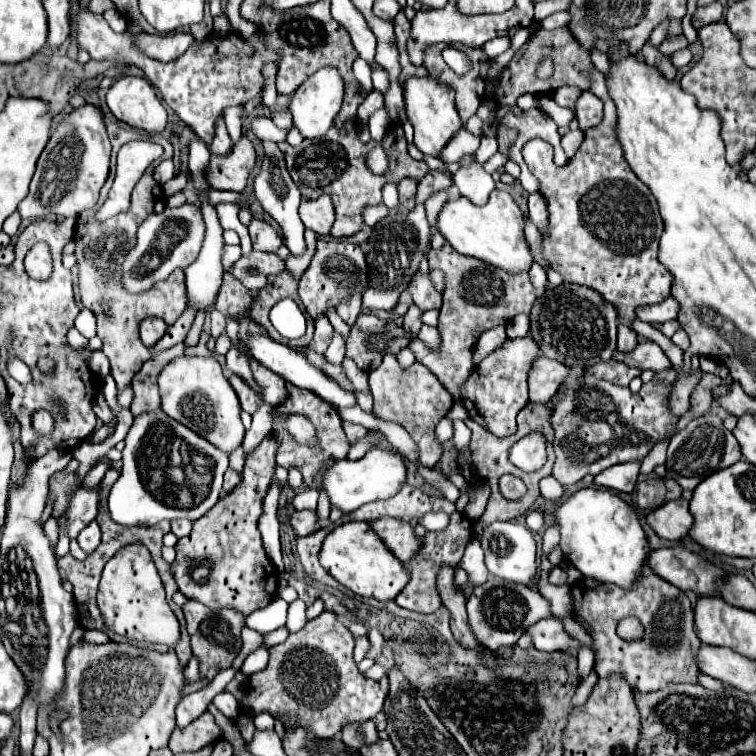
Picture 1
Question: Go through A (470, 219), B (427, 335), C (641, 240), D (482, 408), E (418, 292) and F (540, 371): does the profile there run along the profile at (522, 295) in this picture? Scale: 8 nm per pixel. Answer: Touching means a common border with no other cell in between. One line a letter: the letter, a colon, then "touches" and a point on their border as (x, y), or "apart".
A: touches (484, 261)
B: touches (436, 345)
C: apart
D: touches (463, 382)
E: touches (441, 301)
F: apart

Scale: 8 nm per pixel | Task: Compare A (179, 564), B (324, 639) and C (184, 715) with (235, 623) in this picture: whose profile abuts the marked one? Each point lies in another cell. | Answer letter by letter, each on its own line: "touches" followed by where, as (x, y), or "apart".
A: touches (217, 608)
B: apart
C: touches (220, 671)

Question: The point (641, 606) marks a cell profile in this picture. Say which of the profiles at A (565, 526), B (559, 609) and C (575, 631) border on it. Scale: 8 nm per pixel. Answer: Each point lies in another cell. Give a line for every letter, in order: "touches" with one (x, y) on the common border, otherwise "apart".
A: touches (613, 582)
B: touches (572, 599)
C: touches (592, 641)

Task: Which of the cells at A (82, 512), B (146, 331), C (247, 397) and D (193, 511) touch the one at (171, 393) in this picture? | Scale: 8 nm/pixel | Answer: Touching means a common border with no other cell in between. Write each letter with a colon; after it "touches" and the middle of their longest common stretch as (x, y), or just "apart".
A: apart
B: apart
C: touches (234, 391)
D: touches (193, 431)

